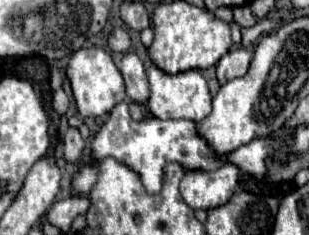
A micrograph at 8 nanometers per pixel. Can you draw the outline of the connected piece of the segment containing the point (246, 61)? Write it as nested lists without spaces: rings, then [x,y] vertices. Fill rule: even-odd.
[[[233,48],[229,50],[219,62],[217,62],[217,80],[219,84],[225,84],[233,78],[239,78],[247,74],[253,54],[245,48]]]

